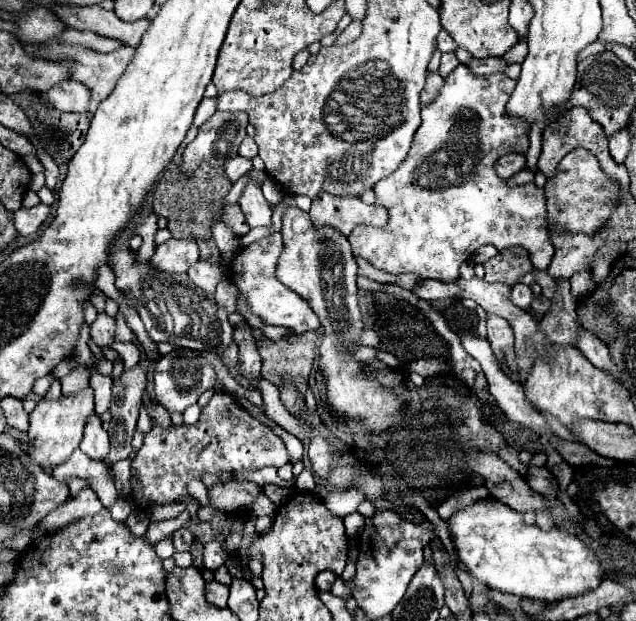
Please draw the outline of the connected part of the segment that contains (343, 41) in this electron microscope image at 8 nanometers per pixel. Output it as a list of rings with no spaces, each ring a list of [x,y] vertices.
[[[353,21],[339,37],[337,37],[337,45],[347,45],[351,41],[355,41],[361,35],[361,21]]]

